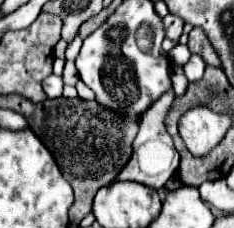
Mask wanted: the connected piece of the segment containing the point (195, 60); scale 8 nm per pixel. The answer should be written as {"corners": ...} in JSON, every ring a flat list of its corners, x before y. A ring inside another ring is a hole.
{"corners":[[191,55,191,59,189,59,189,63,185,65,185,73,187,73,187,79,189,81,199,81,201,77,203,77,203,73,205,73,205,61,203,61,203,57,201,55]]}

